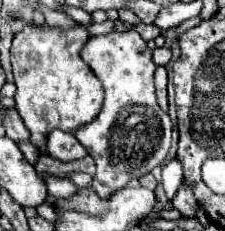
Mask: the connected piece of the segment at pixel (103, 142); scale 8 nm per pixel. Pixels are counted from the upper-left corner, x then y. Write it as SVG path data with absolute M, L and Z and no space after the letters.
M112 31L90 37L82 47L80 57L88 63L94 75L98 75L104 87L104 105L98 117L80 127L74 135L96 163L92 189L100 193L102 199L110 199L110 195L126 187L130 181L136 181L154 167L162 165L170 151L172 121L156 103L156 65L152 61L152 51L136 31Z

